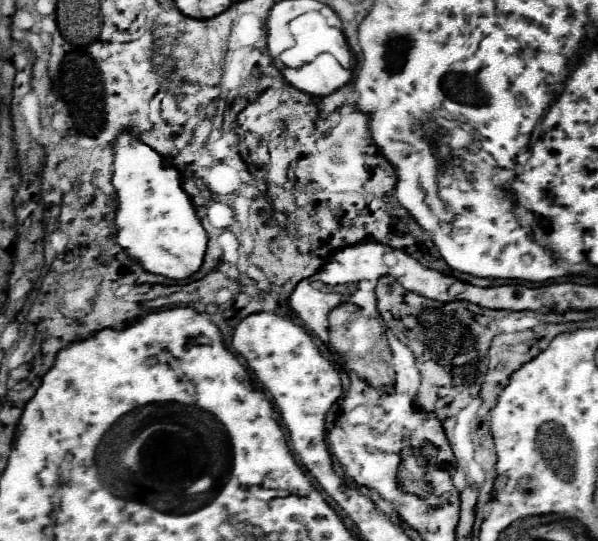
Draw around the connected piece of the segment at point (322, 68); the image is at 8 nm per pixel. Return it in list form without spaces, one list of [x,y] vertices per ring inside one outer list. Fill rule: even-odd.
[[[321,54],[315,62],[305,64],[301,70],[285,68],[283,76],[293,88],[297,88],[305,94],[329,96],[335,90],[339,90],[341,86],[345,86],[353,74],[351,74],[351,70],[341,68],[333,56]]]

